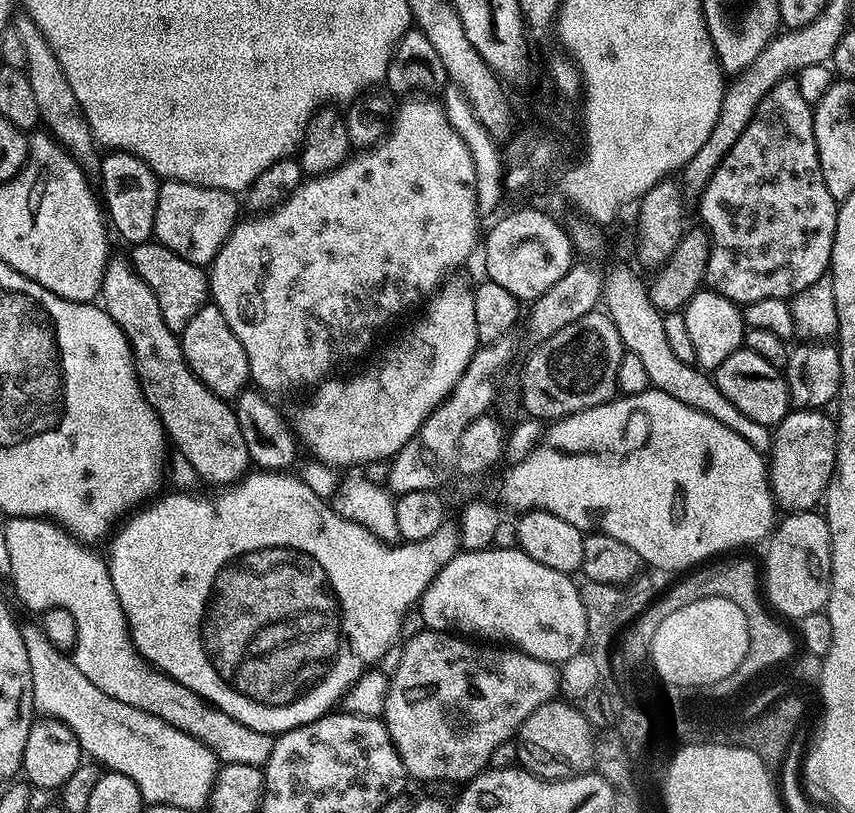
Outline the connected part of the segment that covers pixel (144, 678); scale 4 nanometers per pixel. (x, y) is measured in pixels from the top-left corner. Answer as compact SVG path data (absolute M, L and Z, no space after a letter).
M14 516L3 522L4 552L8 555L17 598L35 614L51 608L70 610L78 626L72 661L102 694L110 694L110 698L126 702L126 706L146 710L146 714L154 714L162 722L190 734L205 744L220 764L260 768L268 761L273 742L269 733L242 726L242 722L230 718L230 714L203 700L141 656L128 633L128 620L118 602L109 565L105 561L103 564L91 547L68 535L60 525L38 516Z

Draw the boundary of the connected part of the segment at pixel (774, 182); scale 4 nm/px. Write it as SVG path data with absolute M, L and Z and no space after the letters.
M795 78L778 81L766 94L766 98L762 98L758 110L752 115L752 121L748 123L746 130L742 130L738 142L734 142L734 146L730 146L726 158L722 158L722 162L714 170L710 182L704 187L704 193L698 198L700 216L704 219L701 220L703 227L708 229L708 234L712 237L710 262L706 266L704 284L711 291L726 297L737 306L762 302L762 298L788 300L809 288L814 282L818 282L818 278L822 278L829 271L832 262L832 243L836 233L838 202L830 194L830 190L826 190L826 182L822 178L822 166L818 162L818 146L814 138L813 111L813 105L808 104L806 98L802 98Z

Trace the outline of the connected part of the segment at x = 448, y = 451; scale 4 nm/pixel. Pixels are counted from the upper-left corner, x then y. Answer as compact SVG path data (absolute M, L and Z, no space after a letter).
M494 342L491 344L486 344L477 349L475 355L472 356L470 362L467 364L466 370L463 371L458 382L455 384L455 388L452 391L451 395L449 395L447 399L443 401L443 403L441 403L438 407L436 407L434 411L432 411L427 416L427 420L426 422L423 423L423 426L420 427L418 431L415 432L411 440L407 442L406 446L404 446L402 450L396 453L395 456L391 459L391 462L387 465L387 467L389 466L389 468L388 468L388 482L386 482L386 488L389 493L399 494L402 492L409 492L410 490L436 490L441 487L439 484L444 484L447 482L448 471L450 470L453 471L453 468L455 465L456 448L460 442L462 430L464 430L466 426L470 424L472 420L475 420L477 417L481 415L485 415L489 411L488 406L491 404L491 402L493 404L495 396L496 396L496 393L494 394L494 380L500 368L505 364L507 356L508 356L508 348L506 345L504 345L504 342Z

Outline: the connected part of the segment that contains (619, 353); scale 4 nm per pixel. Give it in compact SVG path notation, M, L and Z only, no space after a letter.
M597 310L578 318L578 322L570 322L570 326L562 326L558 334L546 338L541 344L531 349L528 361L520 372L520 392L518 400L529 417L541 422L555 422L563 416L572 416L584 408L593 408L608 404L617 399L619 370L626 360L626 349L620 341L614 322L603 311Z

